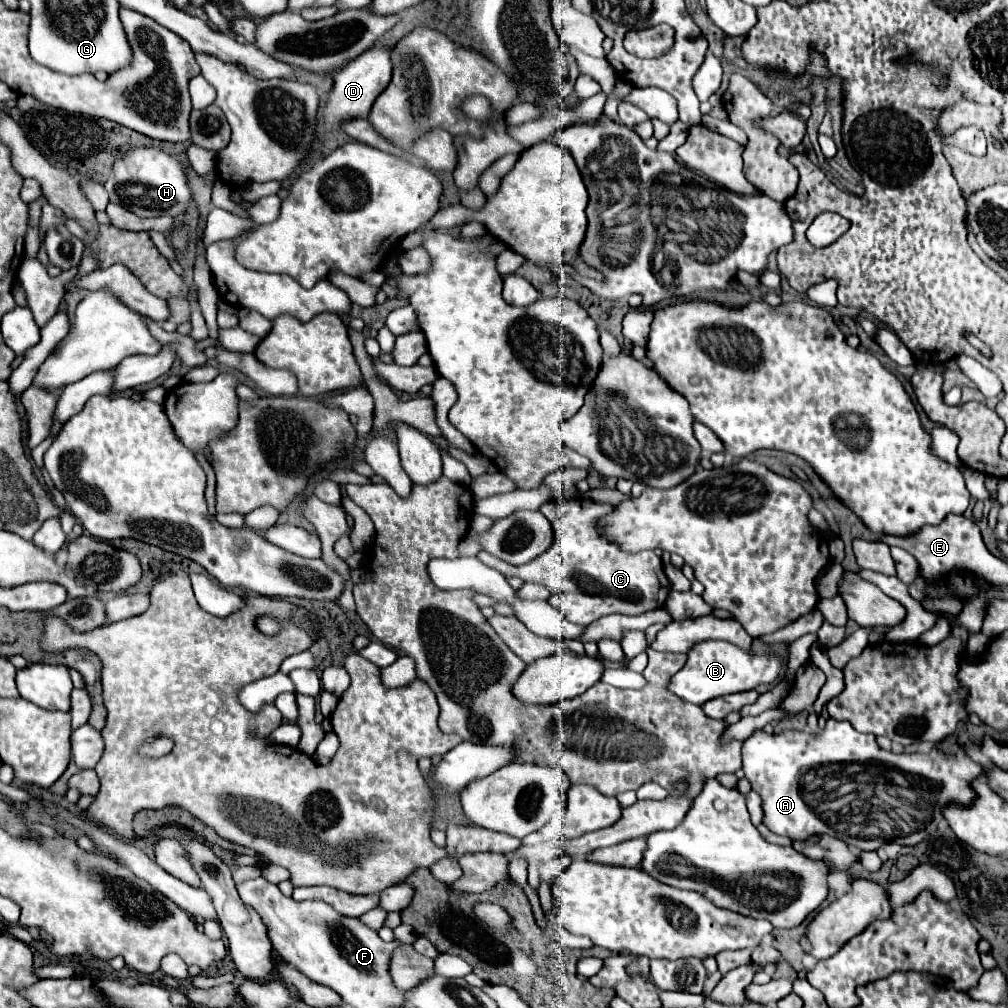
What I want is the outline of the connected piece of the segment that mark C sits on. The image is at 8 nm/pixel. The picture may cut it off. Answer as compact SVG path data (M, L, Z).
M553 498L539 510L553 526L553 544L543 554L521 566L507 564L483 550L477 554L477 558L483 564L499 570L505 578L517 576L523 582L543 584L549 588L551 594L559 594L563 598L565 618L575 624L589 626L593 620L607 614L637 616L647 610L657 610L665 604L671 582L665 576L661 556L657 556L655 552L625 554L605 538L597 536L595 520L611 512L613 505L583 498Z

